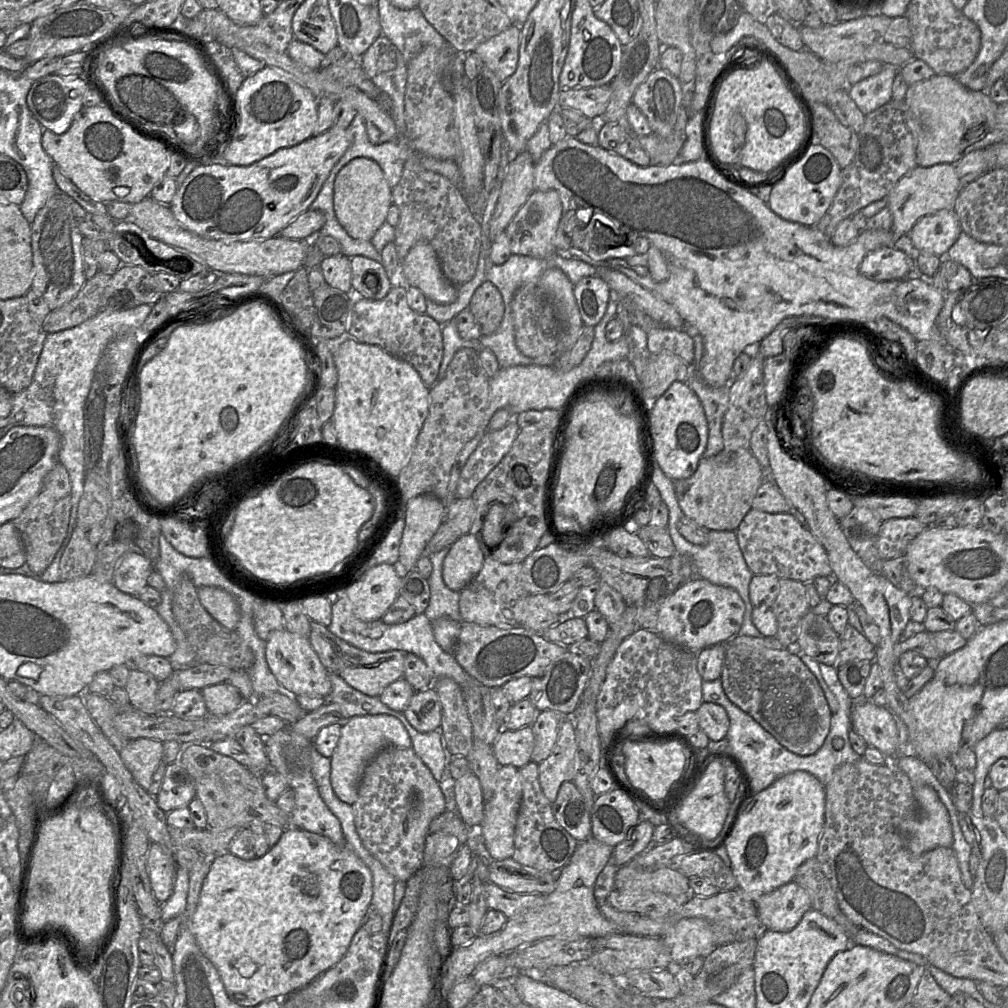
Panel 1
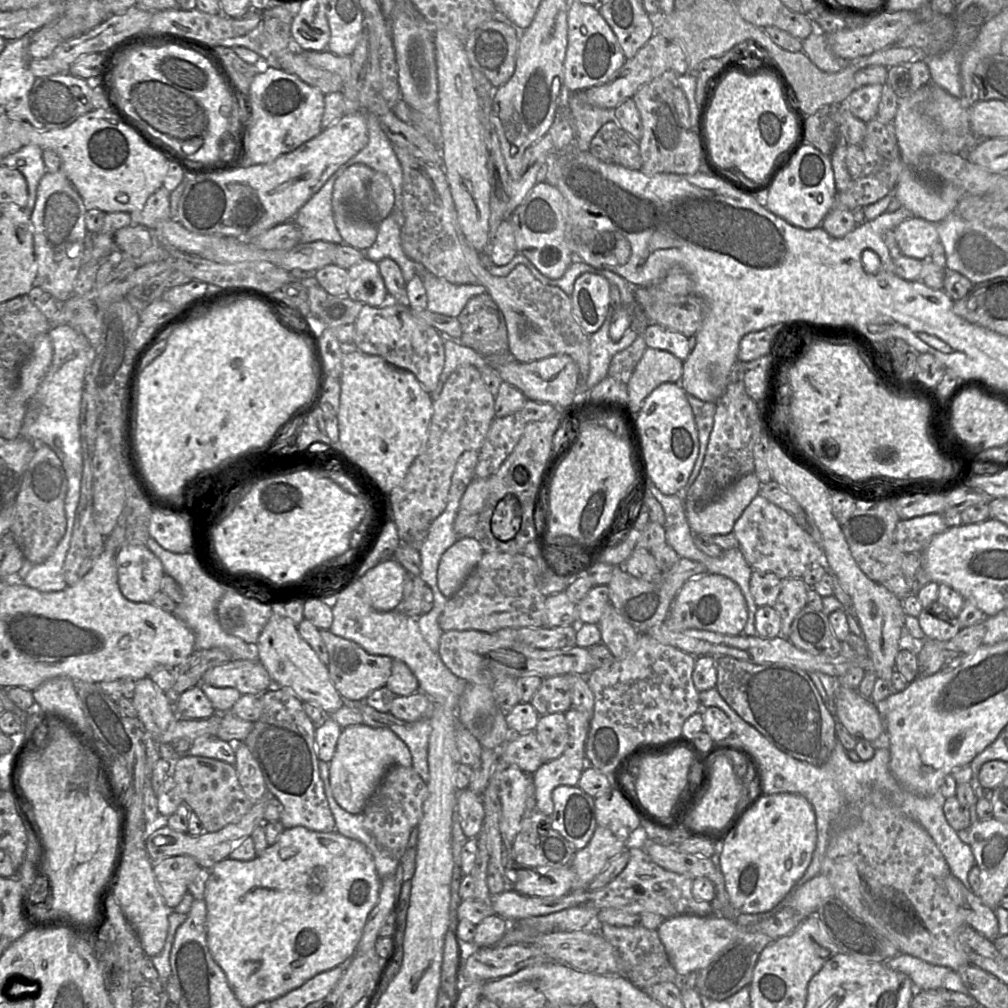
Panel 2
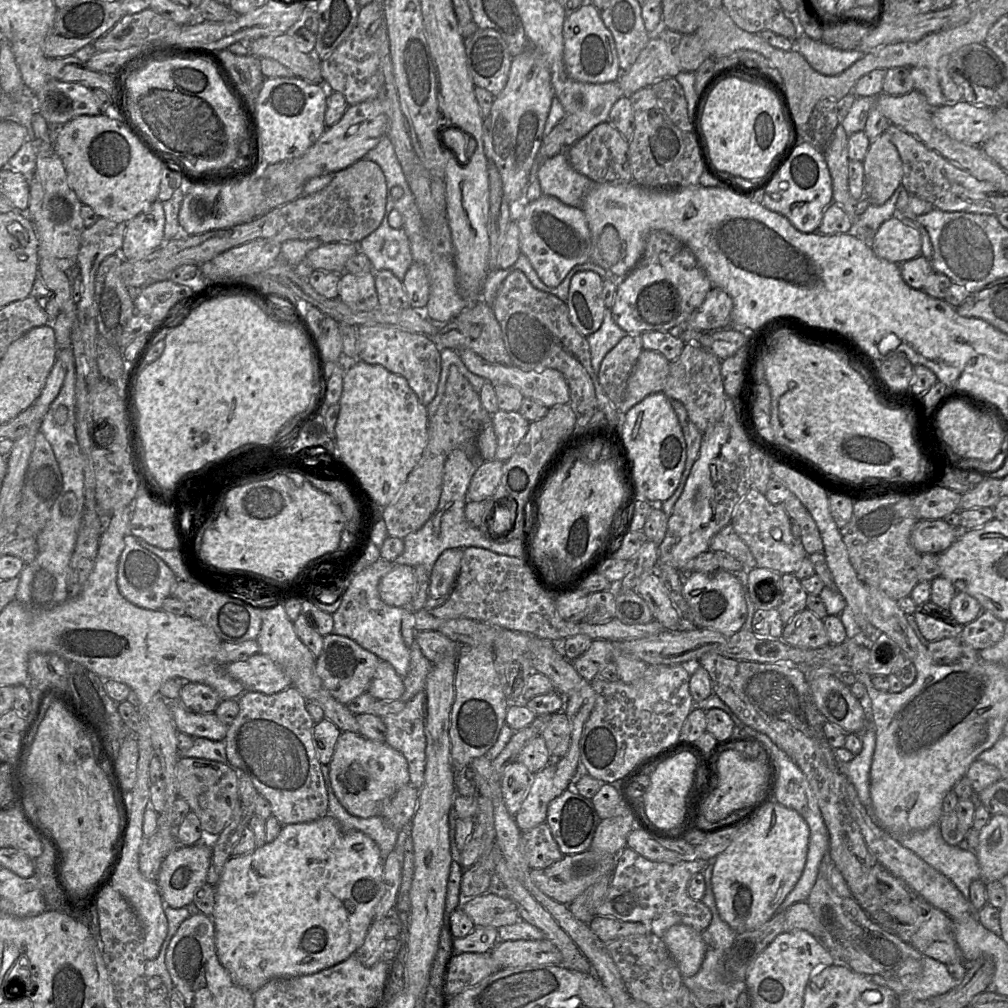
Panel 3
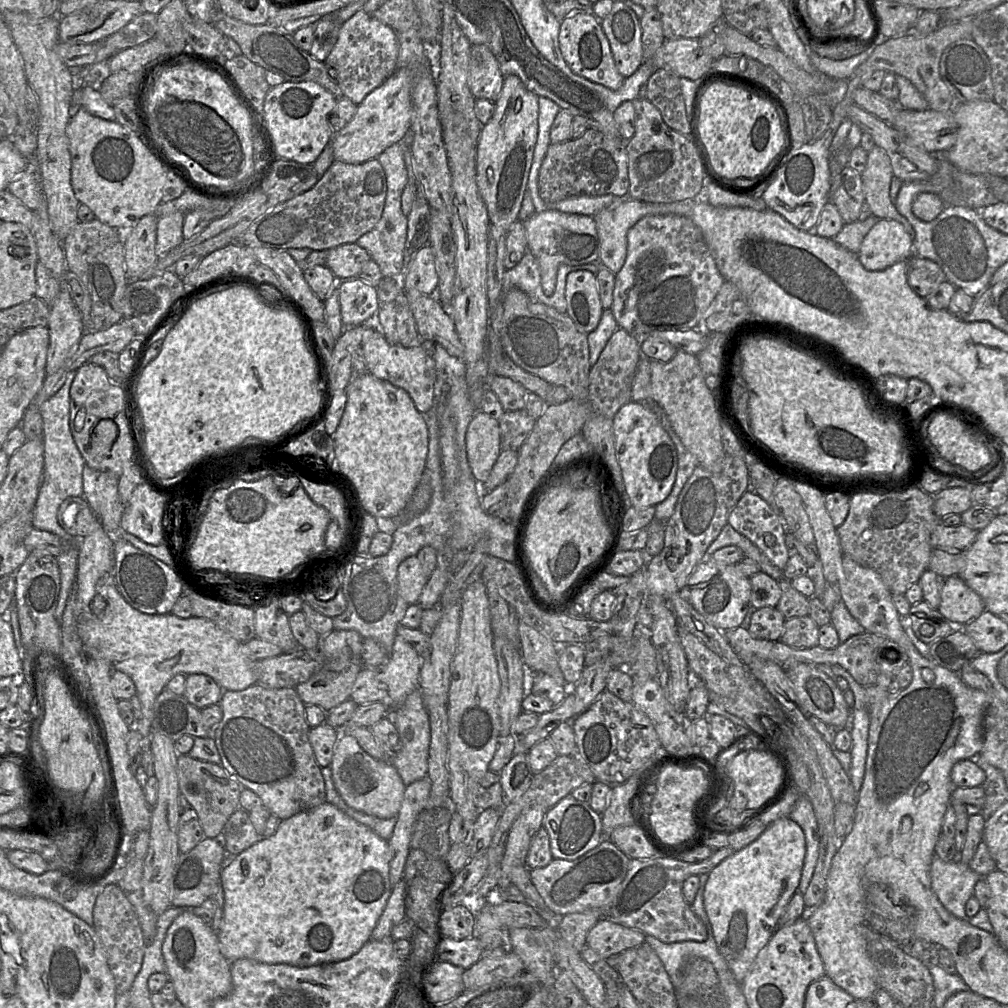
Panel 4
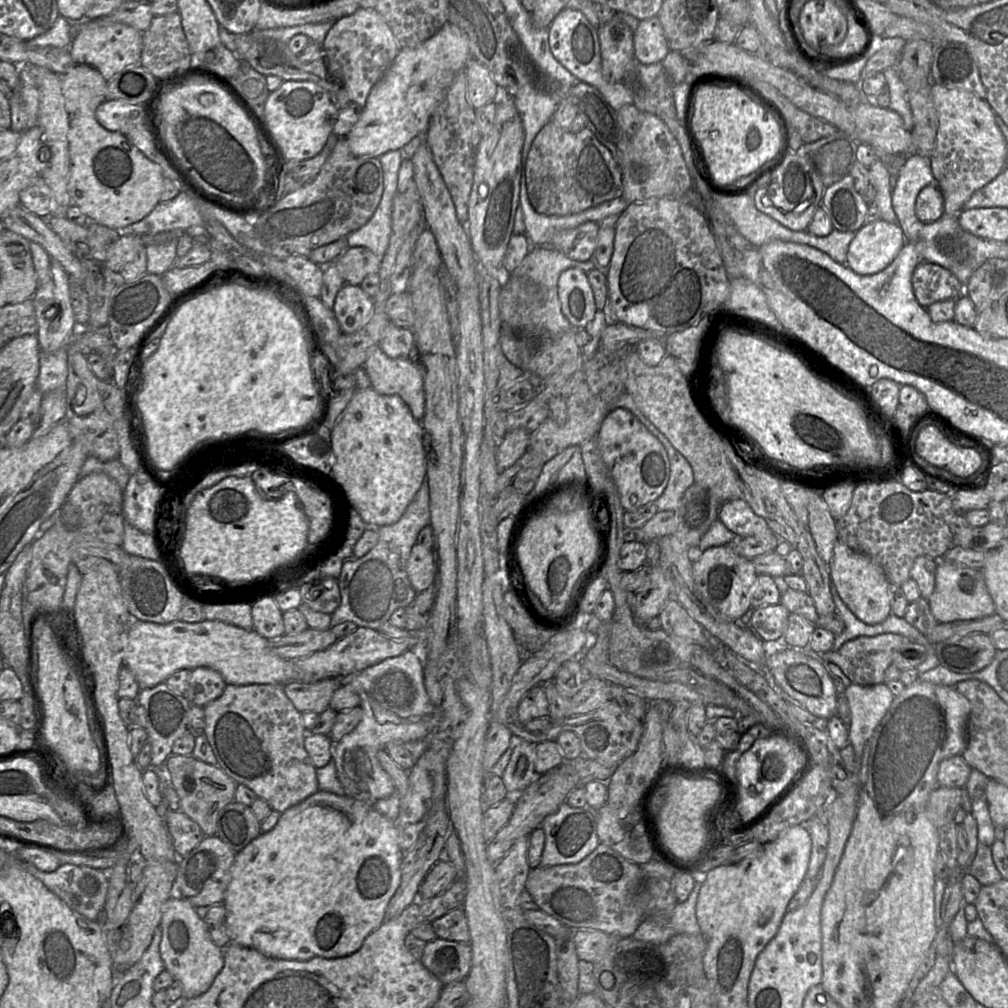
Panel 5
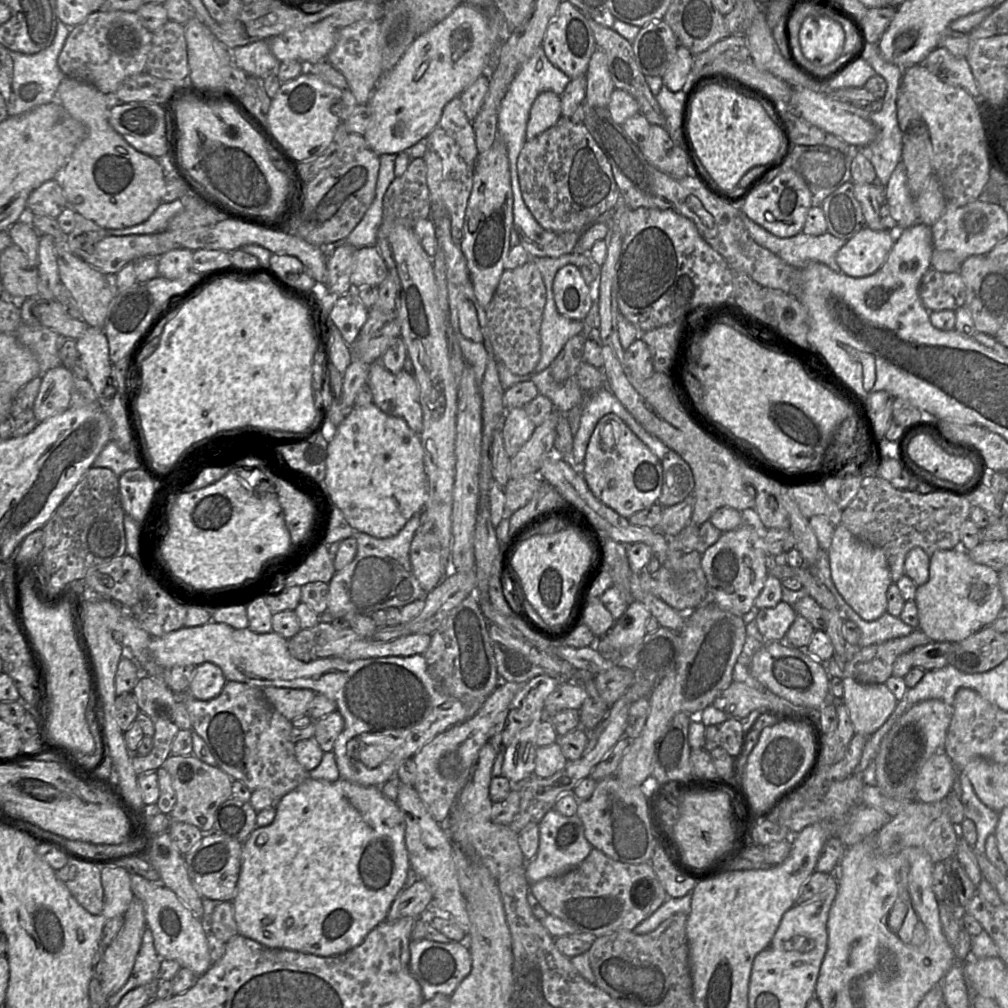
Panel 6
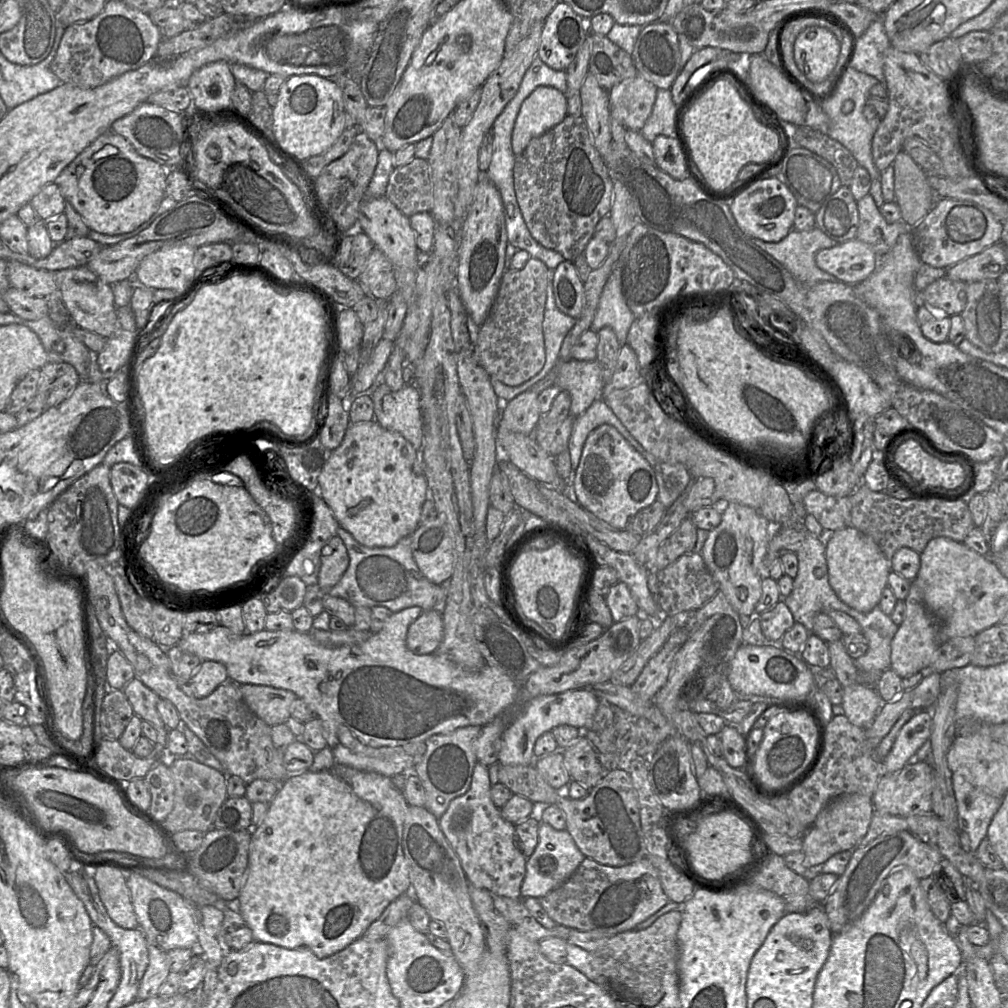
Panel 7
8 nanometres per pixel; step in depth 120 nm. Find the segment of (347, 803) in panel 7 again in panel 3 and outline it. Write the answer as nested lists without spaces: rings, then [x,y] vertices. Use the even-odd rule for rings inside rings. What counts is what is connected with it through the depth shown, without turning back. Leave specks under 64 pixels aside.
[[[329,813],[312,822],[284,825],[272,842],[256,847],[249,854],[231,856],[226,861],[215,888],[212,914],[216,954],[221,965],[228,971],[235,984],[254,993],[274,978],[313,974],[346,960],[361,947],[374,921],[375,909],[384,894],[383,868],[384,858],[374,840],[361,831],[342,828]]]

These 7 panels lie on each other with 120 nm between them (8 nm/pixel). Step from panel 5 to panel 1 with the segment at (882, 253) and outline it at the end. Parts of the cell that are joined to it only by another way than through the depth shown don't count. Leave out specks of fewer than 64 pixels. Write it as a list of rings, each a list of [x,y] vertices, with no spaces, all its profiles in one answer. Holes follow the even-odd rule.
[[[943,209],[918,220],[909,236],[920,252],[946,256],[961,232],[962,228],[955,210]]]

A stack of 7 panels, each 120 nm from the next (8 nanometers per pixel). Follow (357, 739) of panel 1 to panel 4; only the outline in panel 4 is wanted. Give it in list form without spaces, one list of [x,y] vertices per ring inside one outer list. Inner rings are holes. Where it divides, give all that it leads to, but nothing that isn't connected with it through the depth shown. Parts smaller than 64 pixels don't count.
[[[340,733],[330,766],[334,785],[348,806],[384,819],[398,815],[406,785],[391,763],[373,758],[362,749],[355,737]]]

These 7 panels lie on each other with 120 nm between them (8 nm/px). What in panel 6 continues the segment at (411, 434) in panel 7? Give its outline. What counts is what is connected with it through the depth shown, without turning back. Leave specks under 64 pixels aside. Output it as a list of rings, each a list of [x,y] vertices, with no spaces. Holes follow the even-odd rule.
[[[381,361],[370,365],[368,383],[373,394],[373,403],[384,413],[403,418],[410,429],[420,434],[423,413],[420,404],[420,389],[415,377],[403,369],[394,374]]]

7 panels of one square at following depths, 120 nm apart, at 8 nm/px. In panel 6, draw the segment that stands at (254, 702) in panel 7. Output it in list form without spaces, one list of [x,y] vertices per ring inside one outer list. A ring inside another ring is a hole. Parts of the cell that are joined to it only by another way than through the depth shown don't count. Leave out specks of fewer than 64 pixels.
[[[265,687],[262,690],[270,704],[290,721],[306,715],[309,704],[317,695],[309,689]]]

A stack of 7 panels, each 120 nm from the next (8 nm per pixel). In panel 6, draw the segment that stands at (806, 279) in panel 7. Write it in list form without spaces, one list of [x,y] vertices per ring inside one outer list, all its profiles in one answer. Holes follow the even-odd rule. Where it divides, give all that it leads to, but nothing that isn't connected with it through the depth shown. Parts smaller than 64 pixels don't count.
[[[742,212],[742,219],[754,241],[795,268],[809,263],[823,263],[834,272],[841,272],[836,254],[847,240],[826,232],[818,236],[799,233],[789,238],[779,238],[756,224]]]

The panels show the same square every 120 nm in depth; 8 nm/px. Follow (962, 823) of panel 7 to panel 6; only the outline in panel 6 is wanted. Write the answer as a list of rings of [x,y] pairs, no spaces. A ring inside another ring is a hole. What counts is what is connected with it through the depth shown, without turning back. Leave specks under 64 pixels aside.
[[[959,771],[958,779],[962,789],[960,801],[964,807],[964,815],[971,819],[976,826],[977,840],[974,845],[974,853],[984,853],[986,840],[990,834],[994,834],[999,814],[978,798],[971,781],[964,773]]]

